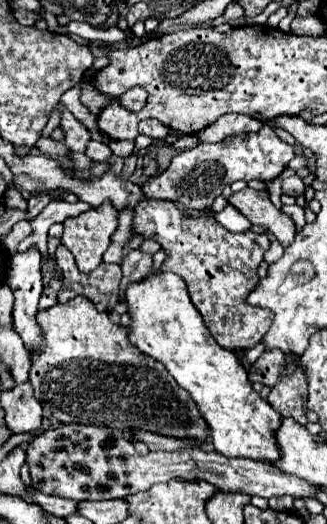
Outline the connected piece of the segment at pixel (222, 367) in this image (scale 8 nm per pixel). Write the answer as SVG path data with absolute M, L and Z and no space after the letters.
M174 273L148 275L148 279L140 281L140 285L128 285L126 303L128 303L128 315L132 317L130 341L136 343L144 355L150 355L152 359L160 361L168 369L168 373L172 373L178 385L188 389L188 393L192 393L192 399L196 401L200 413L208 421L214 449L224 457L244 457L244 459L268 461L268 463L278 461L280 451L276 443L276 431L280 427L282 415L274 411L270 403L252 389L248 381L248 373L244 365L236 359L234 351L228 351L214 341L204 319L192 305L184 281Z

